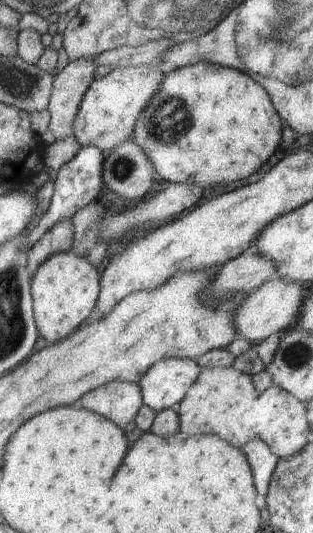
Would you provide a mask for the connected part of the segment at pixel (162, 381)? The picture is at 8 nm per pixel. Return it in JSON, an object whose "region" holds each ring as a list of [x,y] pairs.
{"region":[[[171,357],[158,360],[138,382],[144,404],[157,412],[176,407],[201,369],[195,359]]]}

